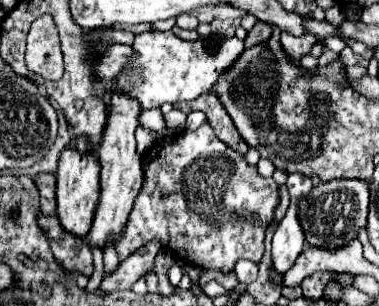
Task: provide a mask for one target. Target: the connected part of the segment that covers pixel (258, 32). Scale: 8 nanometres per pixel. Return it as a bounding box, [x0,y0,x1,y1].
[244,21,272,47]

